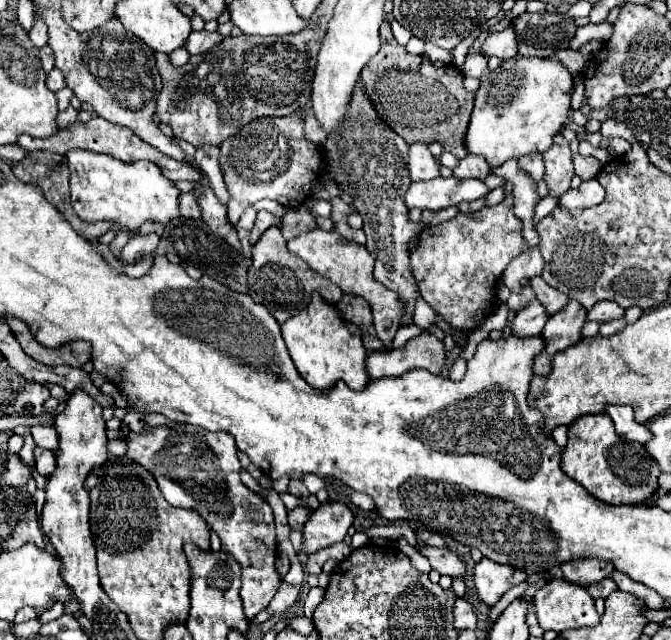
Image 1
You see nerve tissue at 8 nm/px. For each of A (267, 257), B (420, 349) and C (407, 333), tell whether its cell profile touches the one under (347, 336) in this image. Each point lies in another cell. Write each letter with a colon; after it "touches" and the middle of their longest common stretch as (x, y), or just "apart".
A: touches (307, 304)
B: touches (364, 366)
C: apart

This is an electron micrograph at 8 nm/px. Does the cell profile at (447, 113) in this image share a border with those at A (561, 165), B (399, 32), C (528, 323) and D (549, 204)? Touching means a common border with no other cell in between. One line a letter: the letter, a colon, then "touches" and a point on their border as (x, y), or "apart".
A: apart
B: touches (394, 36)
C: apart
D: apart

